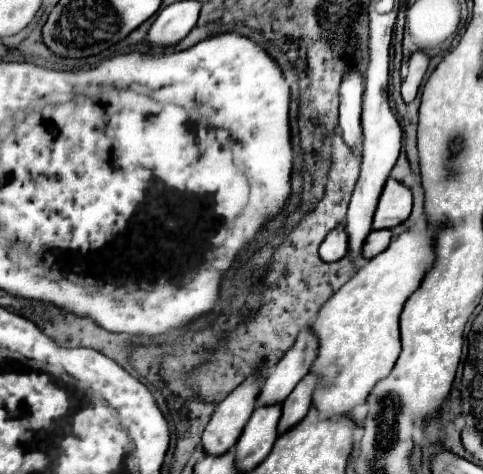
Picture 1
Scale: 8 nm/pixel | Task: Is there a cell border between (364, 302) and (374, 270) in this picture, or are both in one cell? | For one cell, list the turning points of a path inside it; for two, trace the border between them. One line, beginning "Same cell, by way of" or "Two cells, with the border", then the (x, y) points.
Same cell, by way of (368, 290)

